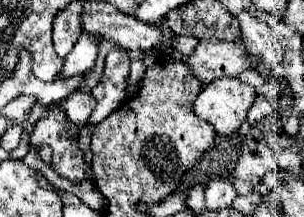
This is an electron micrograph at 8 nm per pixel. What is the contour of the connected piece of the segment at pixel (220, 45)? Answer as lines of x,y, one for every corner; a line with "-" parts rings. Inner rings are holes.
203,39
199,41
195,53
187,59
187,65
197,79
201,77
203,83
211,83
219,77
237,77
241,71
251,67
243,39

